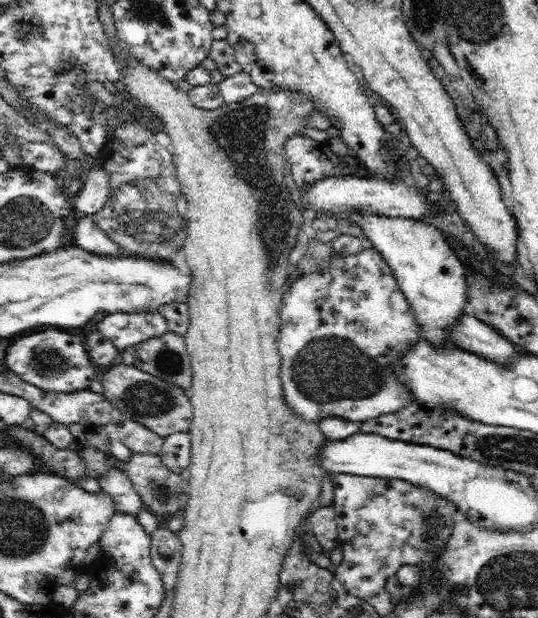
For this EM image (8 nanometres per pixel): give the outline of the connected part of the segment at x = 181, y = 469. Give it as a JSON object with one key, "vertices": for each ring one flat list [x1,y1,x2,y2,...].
{"vertices":[[177,432,164,437,161,448,161,461,176,474,185,474,190,465,190,434]]}

